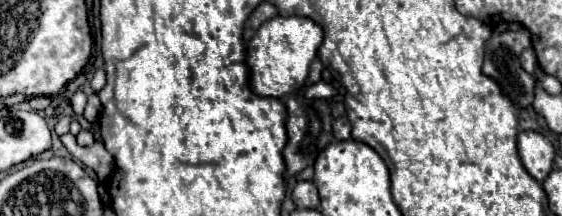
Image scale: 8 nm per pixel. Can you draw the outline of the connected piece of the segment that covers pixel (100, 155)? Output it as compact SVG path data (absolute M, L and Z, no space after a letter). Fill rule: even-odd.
M73 134L61 136L61 142L69 150L69 154L73 158L77 158L81 164L89 166L97 174L99 180L105 180L111 174L111 170L113 170L113 156L105 150L103 142L95 140L91 146L79 146L77 138Z

